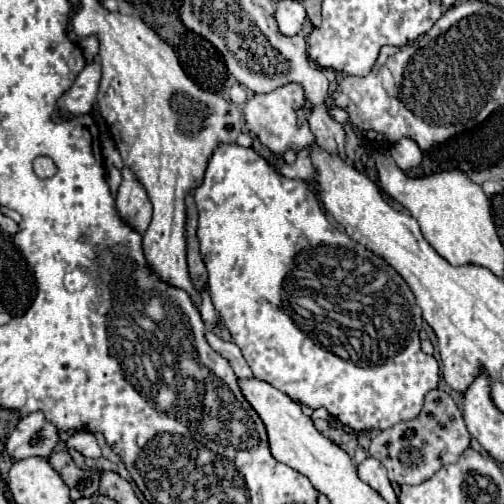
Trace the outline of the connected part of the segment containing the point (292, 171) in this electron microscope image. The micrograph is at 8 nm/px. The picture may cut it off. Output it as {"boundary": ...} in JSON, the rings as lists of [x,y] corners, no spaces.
{"boundary":[[[299,152],[293,166],[281,166],[279,174],[285,176],[285,178],[301,178],[301,180],[307,180],[307,182],[315,180],[315,168],[313,168],[307,152]]]}

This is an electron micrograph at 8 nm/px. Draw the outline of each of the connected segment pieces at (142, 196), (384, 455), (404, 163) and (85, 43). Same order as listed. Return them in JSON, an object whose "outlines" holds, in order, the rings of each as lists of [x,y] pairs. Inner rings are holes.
{"outlines":[[[[123,168],[121,176],[123,182],[117,192],[117,208],[119,212],[123,212],[123,220],[127,220],[133,228],[139,228],[139,232],[143,234],[151,222],[151,200],[143,184],[129,168]]],[[[431,390],[425,398],[419,418],[399,422],[379,432],[369,446],[369,454],[377,458],[389,472],[393,484],[421,484],[429,480],[437,470],[459,460],[459,456],[471,446],[471,434],[463,422],[463,414],[453,398],[443,390]]],[[[401,138],[399,142],[395,142],[391,146],[391,156],[393,160],[397,162],[399,168],[407,170],[407,168],[415,168],[421,164],[421,158],[423,158],[423,152],[421,148],[417,146],[415,140],[411,138]]],[[[87,36],[87,38],[83,38],[79,46],[81,46],[81,50],[83,50],[87,62],[95,60],[95,56],[97,56],[97,52],[99,52],[99,40],[95,40],[95,36]]]]}

